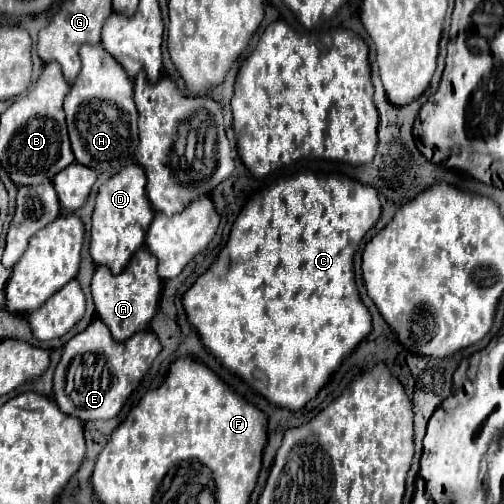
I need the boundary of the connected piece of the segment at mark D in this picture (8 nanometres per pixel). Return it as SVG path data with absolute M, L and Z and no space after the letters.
M129 164L99 188L89 242L89 254L93 262L109 266L113 274L119 274L127 266L133 252L143 246L151 220L153 208L145 194L145 170L139 164Z

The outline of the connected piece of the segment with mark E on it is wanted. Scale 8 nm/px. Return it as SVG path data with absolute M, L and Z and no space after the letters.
M95 318L83 332L75 334L65 344L53 378L53 392L59 408L81 422L109 420L117 416L159 352L159 338L151 330L137 332L127 342L117 342L111 338L109 328Z

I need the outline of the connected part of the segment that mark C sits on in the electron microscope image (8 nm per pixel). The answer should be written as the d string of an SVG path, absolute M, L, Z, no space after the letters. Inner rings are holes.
M311 172L300 173L273 184L271 188L267 188L265 192L261 192L253 200L249 200L241 208L239 216L235 218L231 234L229 234L229 240L227 240L225 248L219 252L217 260L183 294L183 308L187 312L187 320L199 332L199 338L201 338L203 346L227 370L231 370L243 382L247 382L251 388L255 388L259 394L263 394L273 406L289 408L289 410L301 410L309 400L313 400L319 394L319 390L325 386L329 376L339 368L339 364L371 332L371 314L365 308L365 304L361 302L357 286L355 286L355 278L353 278L353 256L355 256L355 250L357 250L361 238L367 234L367 230L371 230L375 226L379 214L381 214L381 206L379 206L379 198L377 198L377 192L373 190L373 186L367 186L367 184L361 184L357 180L351 180L351 178L340 175L323 176ZM255 370L263 370L269 376L269 384L267 386L263 386L263 382L255 378L255 374L253 374Z

